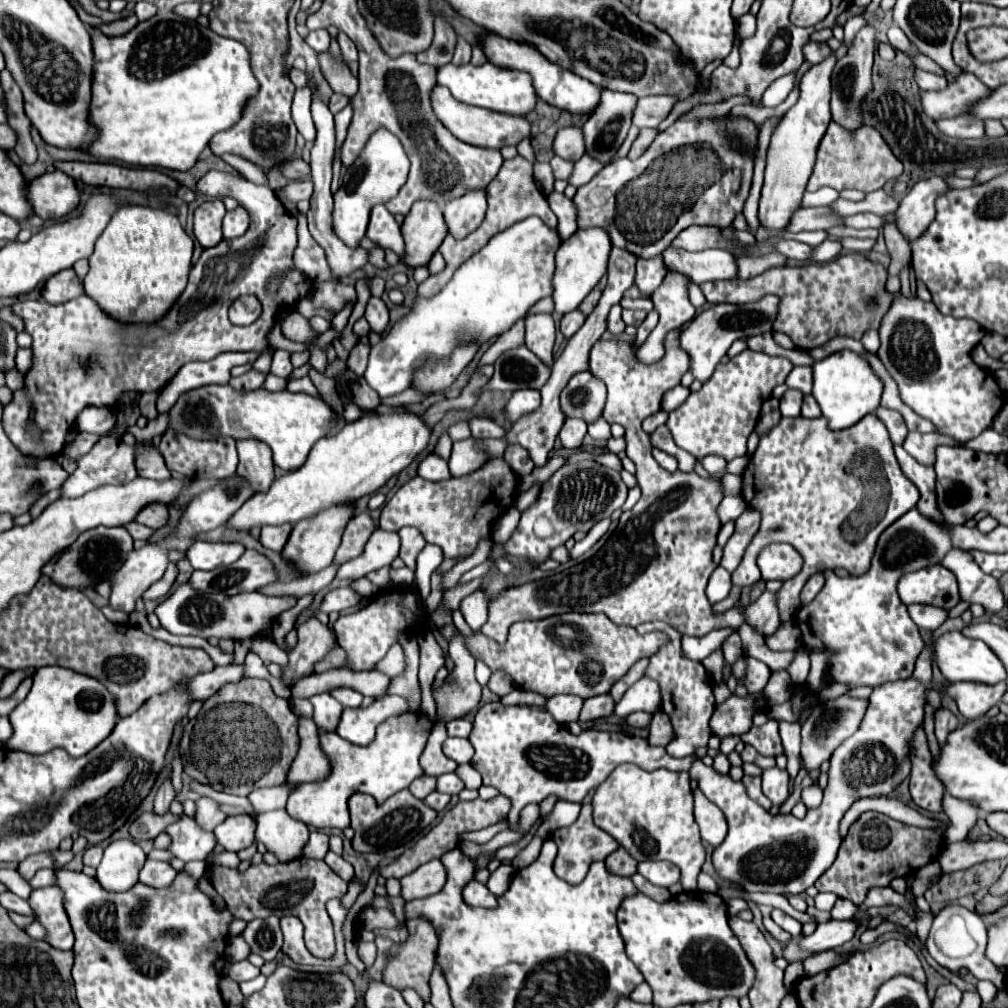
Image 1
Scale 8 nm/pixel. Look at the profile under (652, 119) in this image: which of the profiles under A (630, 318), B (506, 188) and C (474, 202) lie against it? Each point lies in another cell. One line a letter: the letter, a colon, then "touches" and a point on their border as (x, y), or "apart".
A: apart
B: apart
C: apart

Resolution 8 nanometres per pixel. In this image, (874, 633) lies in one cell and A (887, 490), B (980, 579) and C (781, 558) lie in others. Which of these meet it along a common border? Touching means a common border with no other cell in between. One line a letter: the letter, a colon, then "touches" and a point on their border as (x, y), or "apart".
A: touches (878, 539)
B: touches (947, 555)
C: apart

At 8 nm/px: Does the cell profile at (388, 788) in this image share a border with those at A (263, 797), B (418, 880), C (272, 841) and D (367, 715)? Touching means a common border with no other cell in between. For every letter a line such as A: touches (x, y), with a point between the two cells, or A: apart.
A: touches (288, 794)
B: apart
C: touches (295, 818)
D: touches (375, 732)

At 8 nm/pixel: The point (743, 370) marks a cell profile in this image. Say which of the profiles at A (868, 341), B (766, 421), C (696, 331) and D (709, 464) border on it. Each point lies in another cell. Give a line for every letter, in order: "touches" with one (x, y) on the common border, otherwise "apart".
A: apart
B: touches (760, 411)
C: touches (713, 372)
D: touches (714, 454)

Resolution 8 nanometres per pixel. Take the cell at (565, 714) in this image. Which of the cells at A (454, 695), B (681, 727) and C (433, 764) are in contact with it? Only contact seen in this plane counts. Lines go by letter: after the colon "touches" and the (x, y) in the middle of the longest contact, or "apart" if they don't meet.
A: apart
B: apart
C: apart

